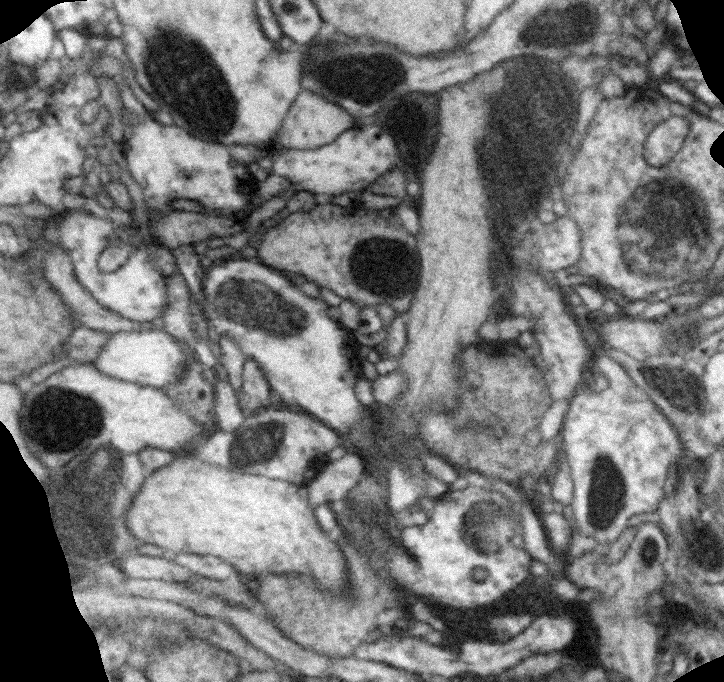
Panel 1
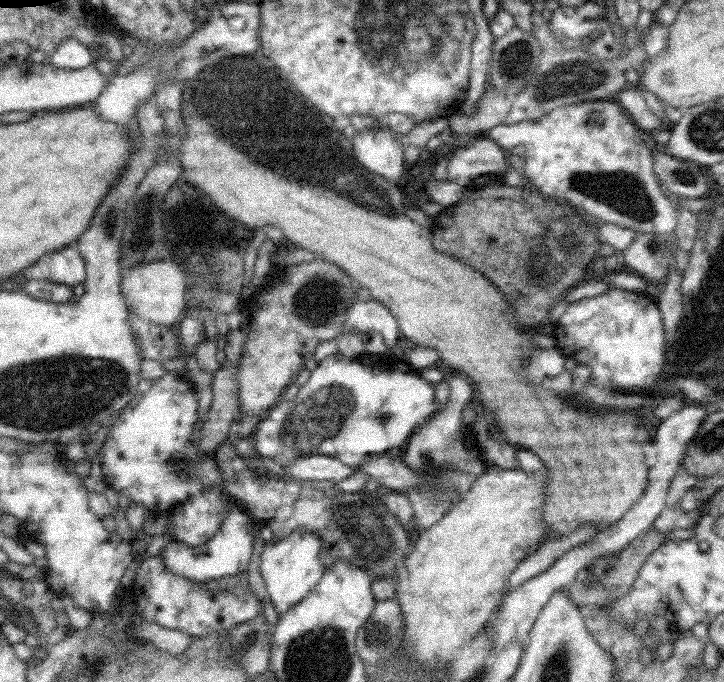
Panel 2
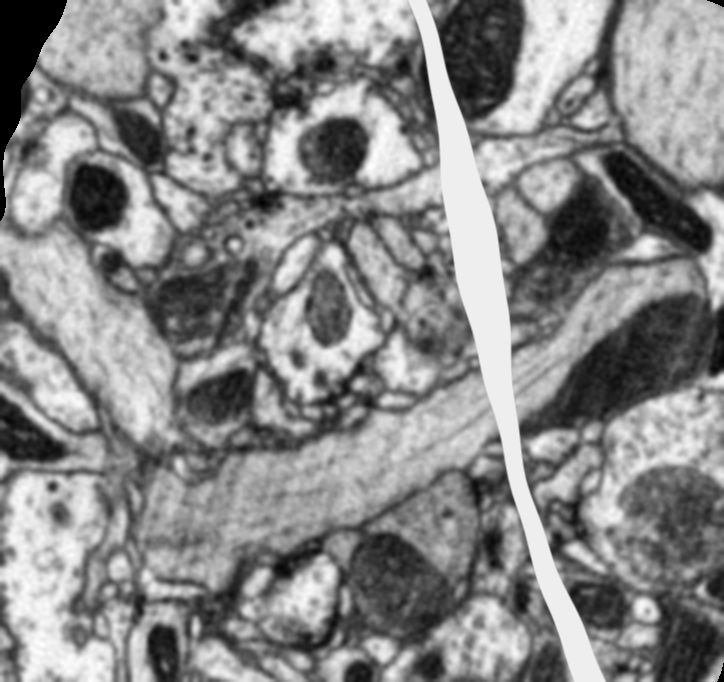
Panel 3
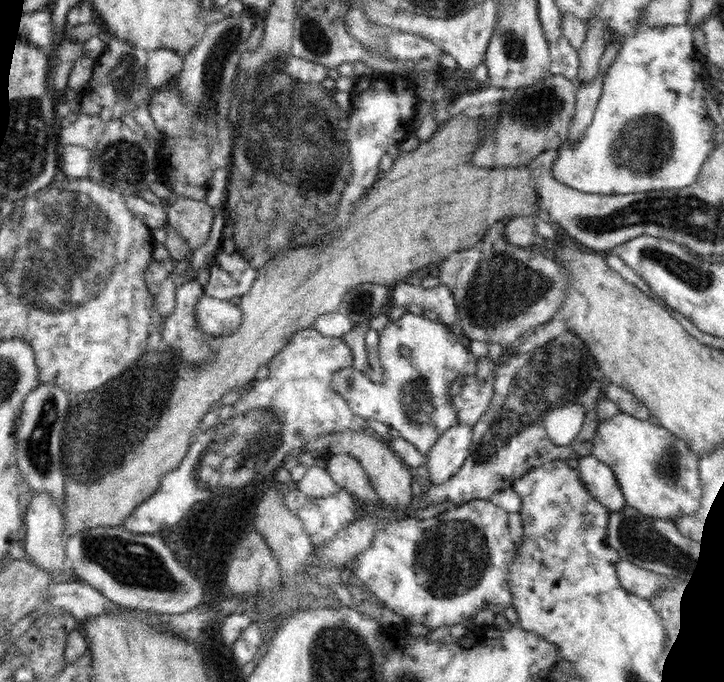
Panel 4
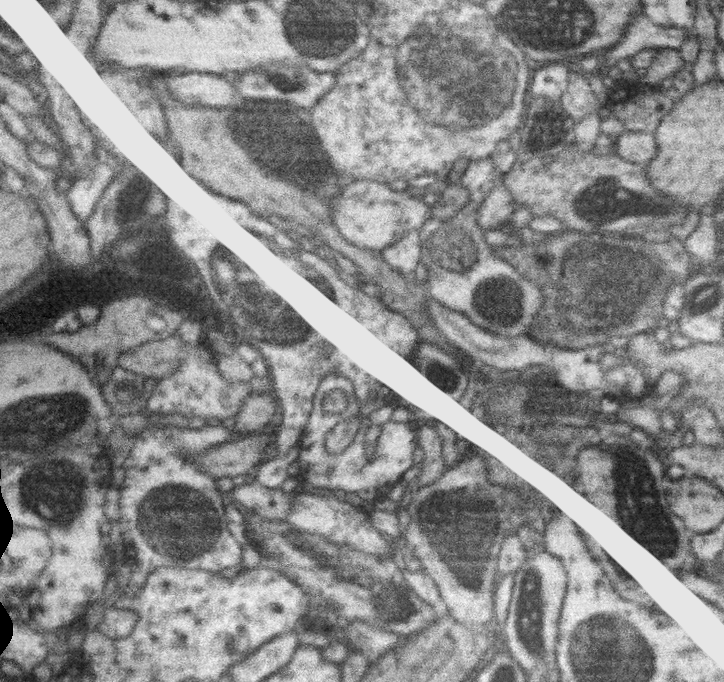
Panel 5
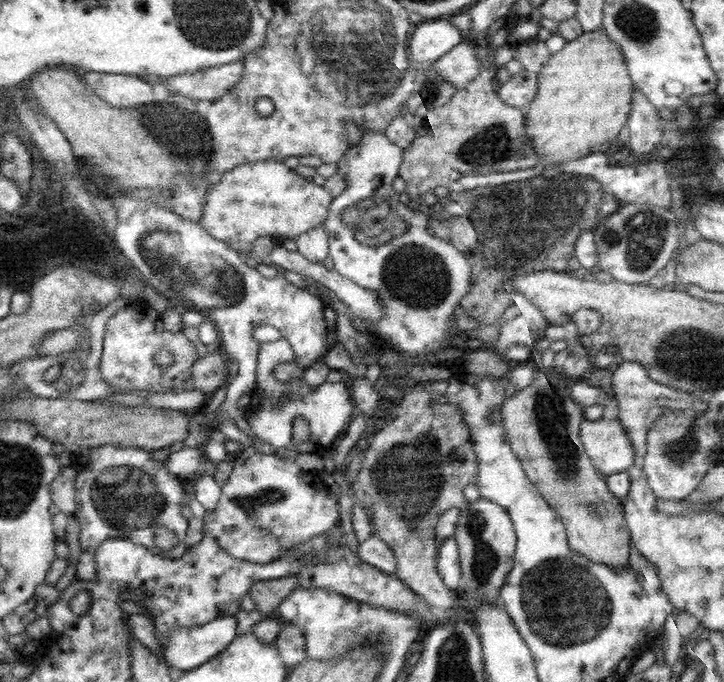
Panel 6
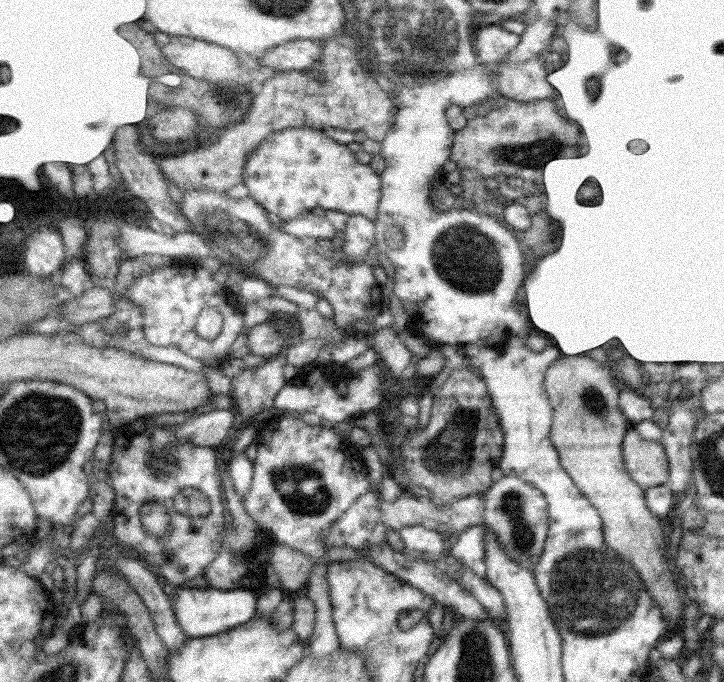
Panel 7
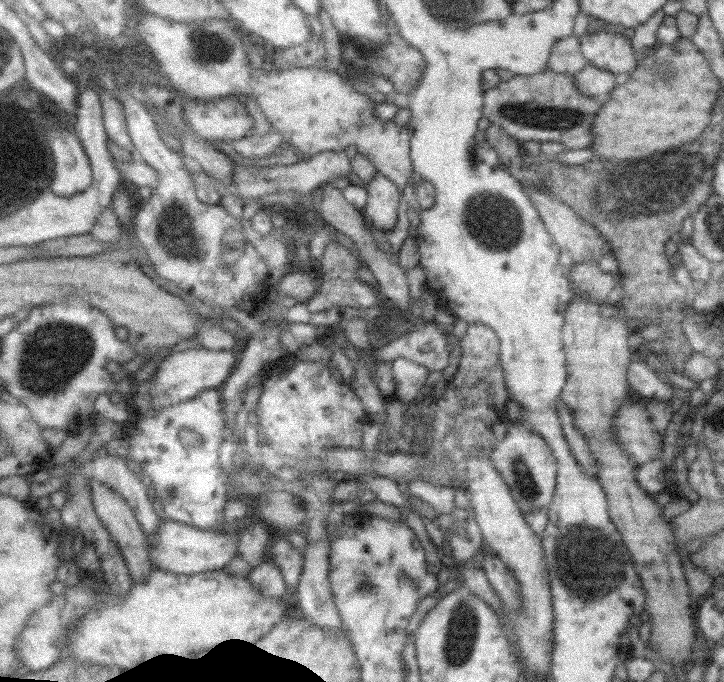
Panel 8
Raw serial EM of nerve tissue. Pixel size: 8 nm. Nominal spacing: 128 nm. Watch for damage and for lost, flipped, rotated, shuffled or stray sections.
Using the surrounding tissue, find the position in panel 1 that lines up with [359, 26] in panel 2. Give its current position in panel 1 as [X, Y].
[644, 184]

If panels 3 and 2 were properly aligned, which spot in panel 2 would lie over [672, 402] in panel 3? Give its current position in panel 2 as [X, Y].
[296, 76]

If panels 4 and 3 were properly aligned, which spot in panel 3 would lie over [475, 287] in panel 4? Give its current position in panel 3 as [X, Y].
[239, 412]

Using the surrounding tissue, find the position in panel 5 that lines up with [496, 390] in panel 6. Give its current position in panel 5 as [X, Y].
[573, 424]

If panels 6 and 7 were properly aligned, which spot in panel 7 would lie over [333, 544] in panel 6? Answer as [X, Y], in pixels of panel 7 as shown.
[365, 520]

